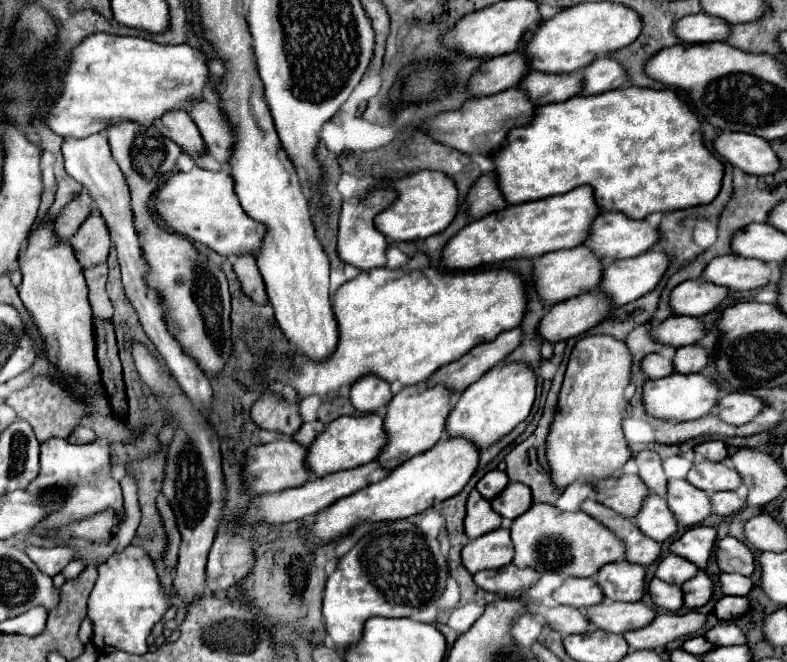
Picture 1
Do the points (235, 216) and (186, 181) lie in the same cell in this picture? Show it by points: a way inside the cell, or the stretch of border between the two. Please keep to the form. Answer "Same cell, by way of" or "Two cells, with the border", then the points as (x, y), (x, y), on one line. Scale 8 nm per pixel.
Same cell, by way of (205, 207)

